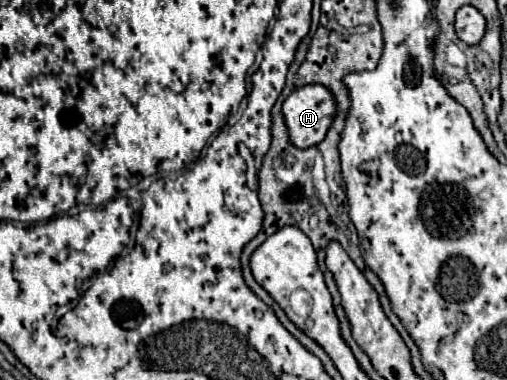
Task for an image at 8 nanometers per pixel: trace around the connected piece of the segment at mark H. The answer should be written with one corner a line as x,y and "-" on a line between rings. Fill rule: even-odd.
321,84
295,88
281,110
289,142
295,148
317,146
333,122
333,108
335,100
327,88
321,88

